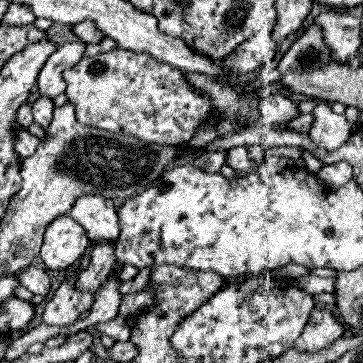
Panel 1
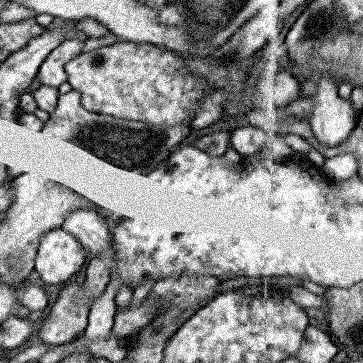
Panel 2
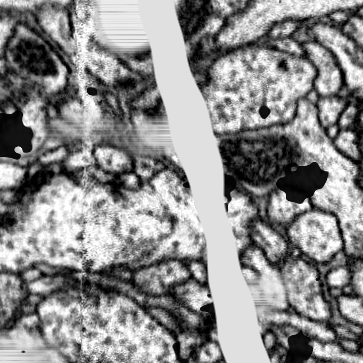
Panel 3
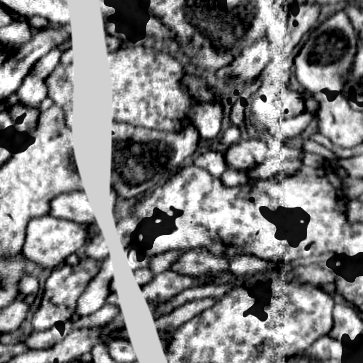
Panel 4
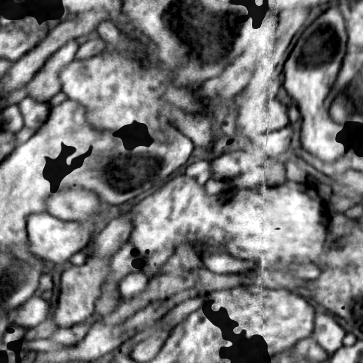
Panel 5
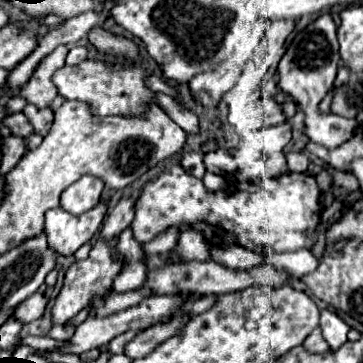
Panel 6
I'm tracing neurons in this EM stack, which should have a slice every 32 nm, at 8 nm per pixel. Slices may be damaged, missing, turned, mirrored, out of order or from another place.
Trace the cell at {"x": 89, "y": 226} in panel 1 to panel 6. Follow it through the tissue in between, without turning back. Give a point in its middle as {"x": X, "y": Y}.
{"x": 86, "y": 193}

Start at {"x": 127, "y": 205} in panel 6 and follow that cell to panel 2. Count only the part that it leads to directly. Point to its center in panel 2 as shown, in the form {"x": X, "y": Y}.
{"x": 99, "y": 273}

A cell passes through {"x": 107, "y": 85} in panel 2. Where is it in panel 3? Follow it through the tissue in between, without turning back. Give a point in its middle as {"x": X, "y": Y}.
{"x": 256, "y": 87}

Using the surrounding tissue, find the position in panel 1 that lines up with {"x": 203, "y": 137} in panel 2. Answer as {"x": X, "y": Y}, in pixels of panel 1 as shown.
{"x": 197, "y": 156}

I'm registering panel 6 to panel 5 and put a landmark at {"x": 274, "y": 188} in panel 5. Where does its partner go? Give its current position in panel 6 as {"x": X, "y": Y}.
{"x": 275, "y": 179}

